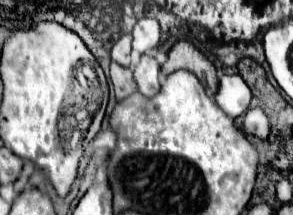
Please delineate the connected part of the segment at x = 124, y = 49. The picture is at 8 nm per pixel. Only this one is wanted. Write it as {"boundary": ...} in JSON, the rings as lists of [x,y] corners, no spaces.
{"boundary":[[[124,34],[112,46],[112,60],[118,62],[120,66],[130,66],[130,44],[132,44],[132,36],[130,34]]]}

